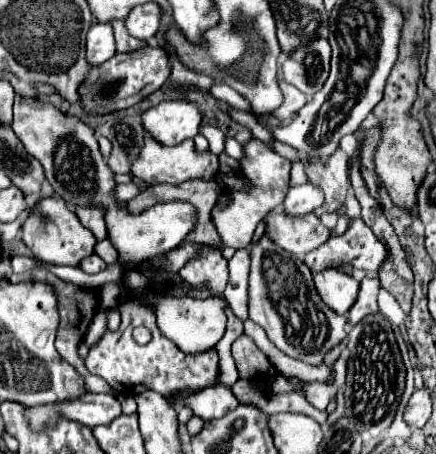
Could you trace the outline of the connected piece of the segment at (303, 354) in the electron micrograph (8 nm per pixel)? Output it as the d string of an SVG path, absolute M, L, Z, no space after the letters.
M267 234L251 244L249 318L267 332L279 350L307 364L321 364L325 354L345 338L347 324L347 318L333 314L333 310L321 302L303 260L281 250Z

